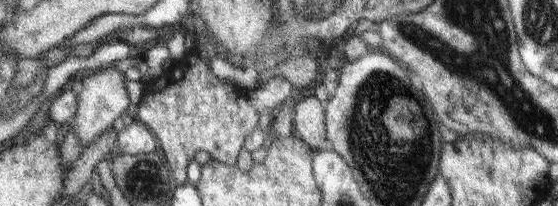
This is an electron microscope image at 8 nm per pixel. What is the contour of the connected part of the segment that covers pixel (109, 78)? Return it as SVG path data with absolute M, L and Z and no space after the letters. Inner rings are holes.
M103 68L89 72L82 79L83 89L76 95L75 115L69 121L71 130L77 134L83 149L92 145L102 134L113 128L113 121L121 116L131 104L127 87L124 84L125 73L117 68Z

